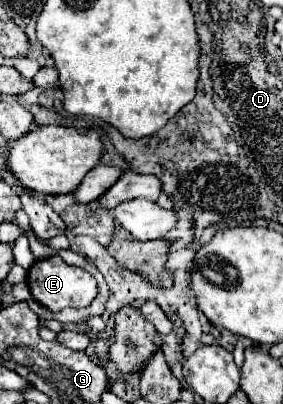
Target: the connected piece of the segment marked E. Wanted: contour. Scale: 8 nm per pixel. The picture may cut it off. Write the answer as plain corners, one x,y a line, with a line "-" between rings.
51,256
51,258
43,258
37,260
27,276
27,284
31,288
33,298
47,306
51,312
61,312
63,308
87,308
95,296
97,296
97,280
85,272
83,268
77,266
69,266
61,260
61,256

